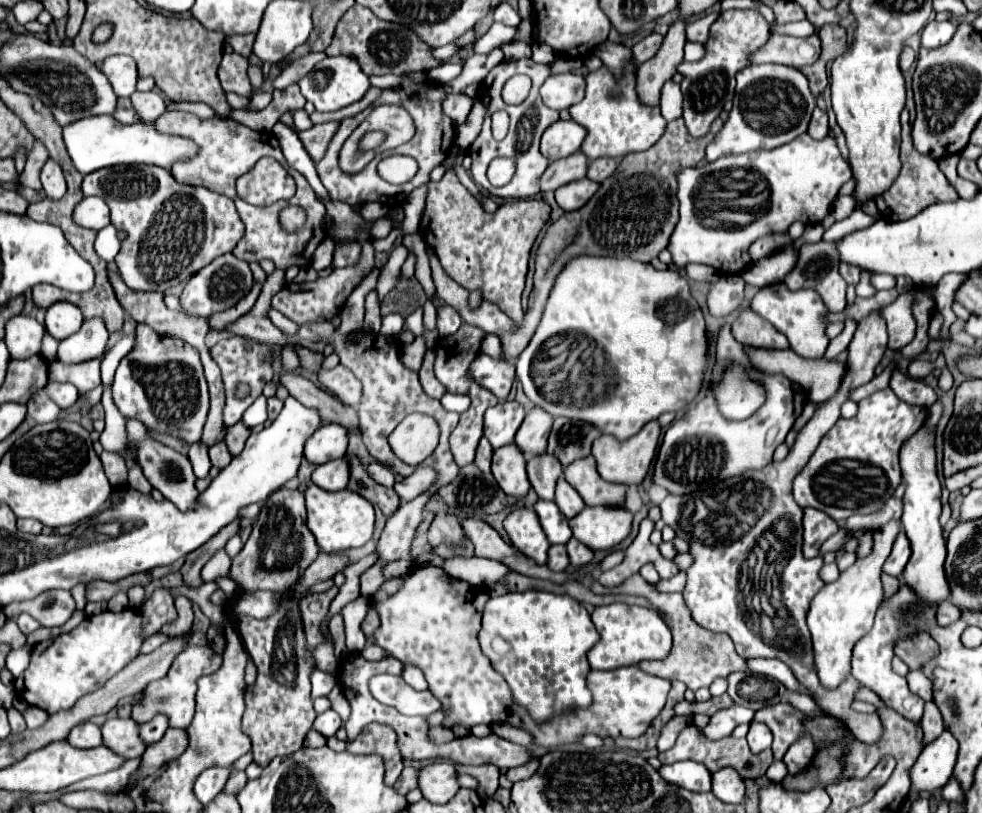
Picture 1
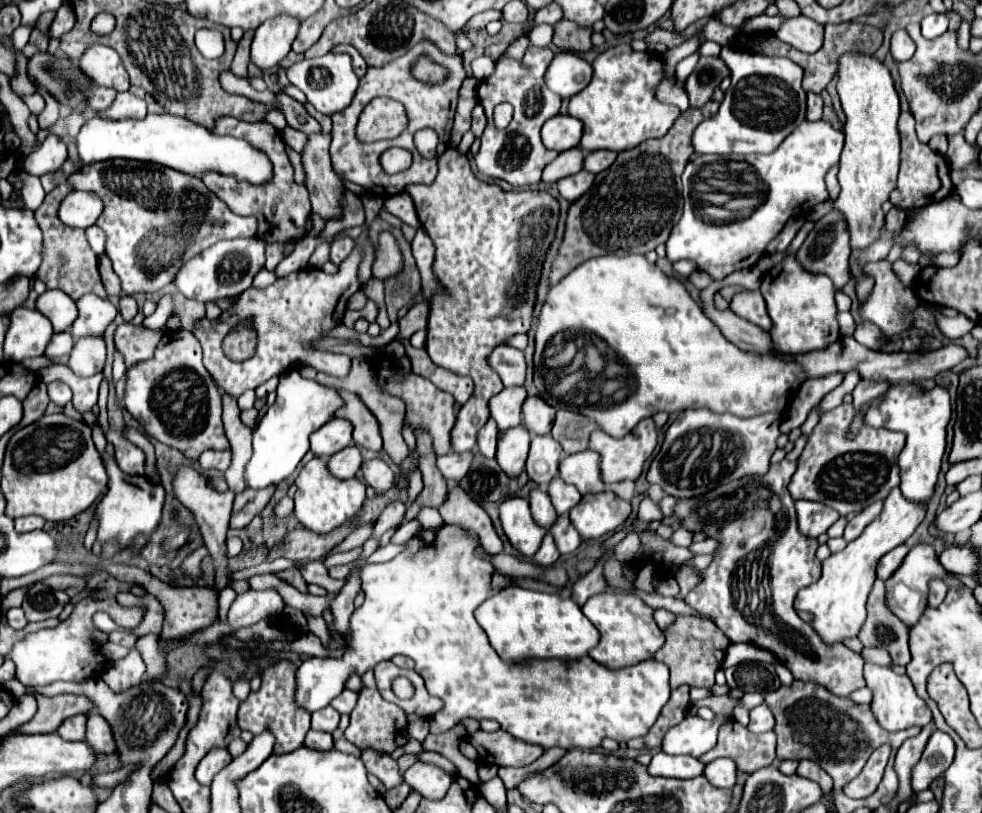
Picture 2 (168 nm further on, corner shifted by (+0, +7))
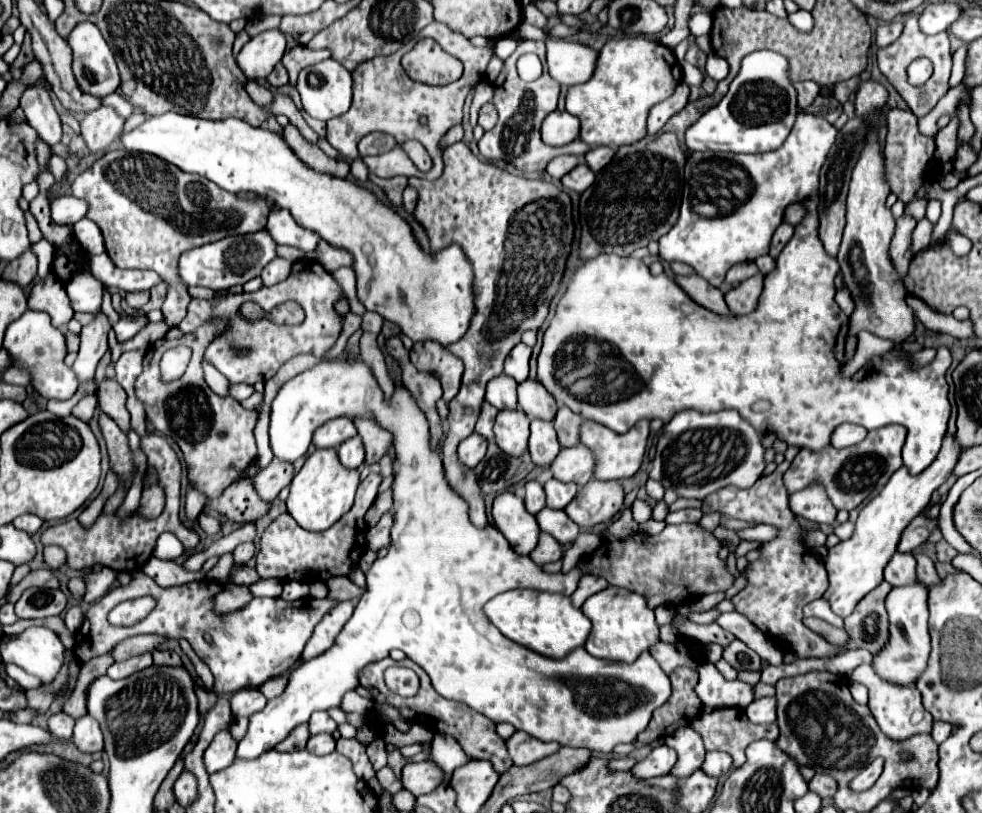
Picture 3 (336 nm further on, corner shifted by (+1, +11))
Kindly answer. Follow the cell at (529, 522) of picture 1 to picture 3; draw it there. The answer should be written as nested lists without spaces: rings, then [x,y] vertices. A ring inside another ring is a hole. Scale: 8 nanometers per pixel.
[[[509,491],[497,495],[491,515],[495,527],[505,535],[505,539],[517,553],[527,555],[533,551],[539,537],[539,525],[535,517],[525,509],[521,497]]]

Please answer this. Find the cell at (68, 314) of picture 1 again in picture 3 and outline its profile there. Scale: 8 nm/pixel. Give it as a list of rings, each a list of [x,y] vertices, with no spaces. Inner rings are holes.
[[[49,273],[37,285],[33,285],[29,293],[29,309],[49,313],[53,327],[65,327],[73,317],[65,285],[53,273]]]

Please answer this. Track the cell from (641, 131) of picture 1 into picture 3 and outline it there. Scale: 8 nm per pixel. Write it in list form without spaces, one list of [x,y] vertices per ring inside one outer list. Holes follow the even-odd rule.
[[[645,37],[611,39],[603,45],[593,77],[567,91],[565,107],[581,121],[581,141],[597,145],[631,145],[645,137],[649,109],[673,95],[681,83],[681,65],[673,51]]]

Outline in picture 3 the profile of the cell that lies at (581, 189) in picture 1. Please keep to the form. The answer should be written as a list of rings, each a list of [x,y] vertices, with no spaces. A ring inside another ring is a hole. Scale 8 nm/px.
[[[581,163],[573,171],[569,171],[569,175],[565,175],[561,179],[561,183],[563,183],[563,187],[567,187],[571,191],[583,193],[587,187],[593,185],[593,179],[595,179],[595,173],[585,163]]]

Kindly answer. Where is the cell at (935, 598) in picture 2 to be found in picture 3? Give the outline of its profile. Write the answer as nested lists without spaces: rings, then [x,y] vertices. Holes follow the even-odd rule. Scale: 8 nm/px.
[[[917,553],[917,577],[923,585],[935,585],[939,581],[939,575],[935,571],[935,565],[931,561],[931,557],[927,557],[925,553]]]

